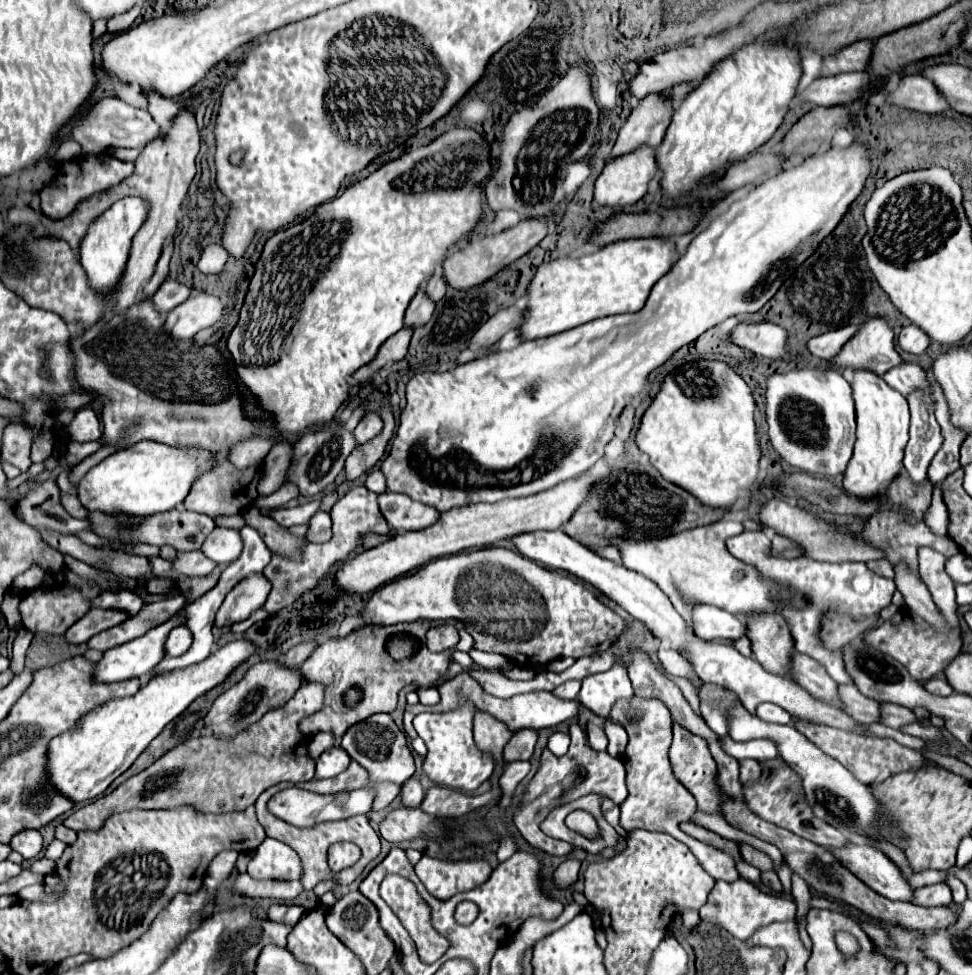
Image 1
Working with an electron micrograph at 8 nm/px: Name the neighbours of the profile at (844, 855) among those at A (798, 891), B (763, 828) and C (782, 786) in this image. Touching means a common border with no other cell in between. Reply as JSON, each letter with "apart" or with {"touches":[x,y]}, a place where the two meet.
{"A":"apart","B":{"touches":[863,881]},"C":{"touches":[840,846]}}

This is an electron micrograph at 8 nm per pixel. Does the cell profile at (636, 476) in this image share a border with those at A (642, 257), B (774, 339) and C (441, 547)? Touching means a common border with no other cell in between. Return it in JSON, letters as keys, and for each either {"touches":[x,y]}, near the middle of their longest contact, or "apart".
{"A":"apart","B":"apart","C":{"touches":[579,506]}}

